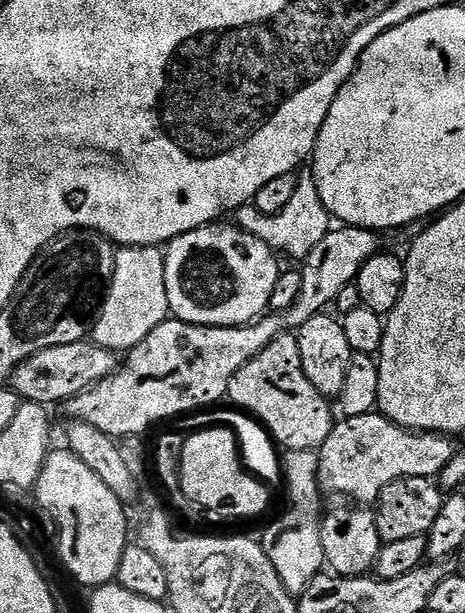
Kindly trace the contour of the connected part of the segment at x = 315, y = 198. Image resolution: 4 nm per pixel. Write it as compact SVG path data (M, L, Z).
M309 172L300 175L299 189L287 203L287 208L283 208L277 214L264 214L256 205L242 206L236 211L235 222L241 229L259 236L259 240L266 242L274 252L280 252L282 255L290 254L298 260L308 258L315 244L319 244L319 240L323 240L323 236L327 236L331 229L329 209L323 204L319 196L319 188L315 184L312 173Z

